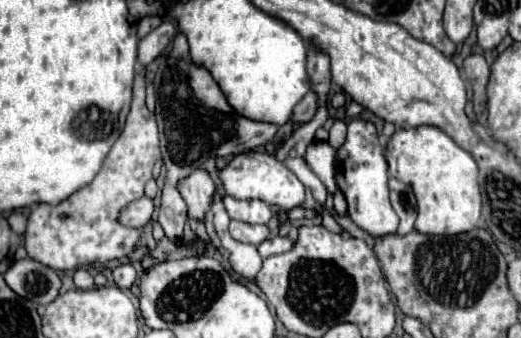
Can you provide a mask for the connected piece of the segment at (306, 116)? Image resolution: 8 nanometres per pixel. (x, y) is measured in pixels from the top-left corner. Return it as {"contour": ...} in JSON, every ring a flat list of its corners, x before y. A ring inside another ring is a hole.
{"contour":[[307,92,305,98,295,106,295,110,293,110,293,114,291,114,291,122,297,124,297,126,309,122,309,120,315,116,317,106,319,106,319,104,317,104,317,94]]}

